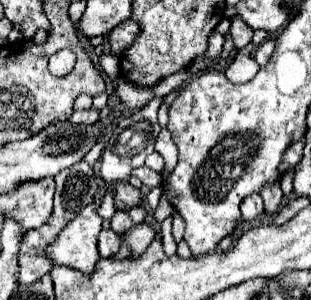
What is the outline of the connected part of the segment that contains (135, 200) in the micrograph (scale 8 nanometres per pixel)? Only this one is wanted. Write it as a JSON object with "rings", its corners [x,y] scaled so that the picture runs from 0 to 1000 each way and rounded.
{"rings":[[[383,607],[363,620],[370,633],[370,673],[376,673],[376,693],[434,693],[453,680],[460,667],[460,640],[434,620],[421,620],[415,607]]]}

